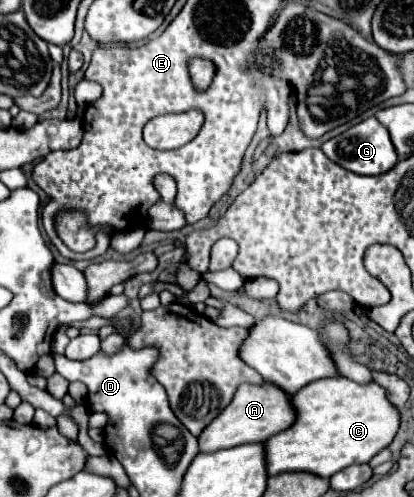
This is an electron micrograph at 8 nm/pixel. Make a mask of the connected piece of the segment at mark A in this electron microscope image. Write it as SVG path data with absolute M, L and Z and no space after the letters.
M265 383L261 387L257 385L241 385L237 389L233 401L223 409L223 413L209 423L201 435L197 437L199 451L201 453L213 453L219 449L231 449L239 445L251 445L251 443L265 443L275 433L281 433L289 429L295 421L295 411L289 403L289 395L281 391L279 387Z

